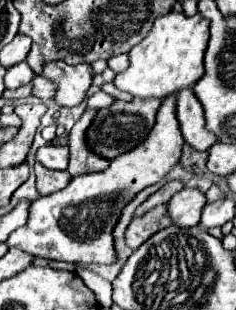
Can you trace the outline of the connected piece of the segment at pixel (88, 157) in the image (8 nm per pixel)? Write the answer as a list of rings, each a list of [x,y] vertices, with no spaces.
[[[98,110],[84,112],[82,118],[70,130],[70,138],[68,138],[68,146],[70,146],[70,166],[68,166],[68,172],[70,172],[70,176],[88,174],[88,172],[100,172],[104,168],[108,168],[108,164],[110,164],[110,160],[106,160],[106,158],[98,156],[96,152],[92,152],[88,148],[88,142],[86,142],[86,130],[92,124],[96,112]]]

